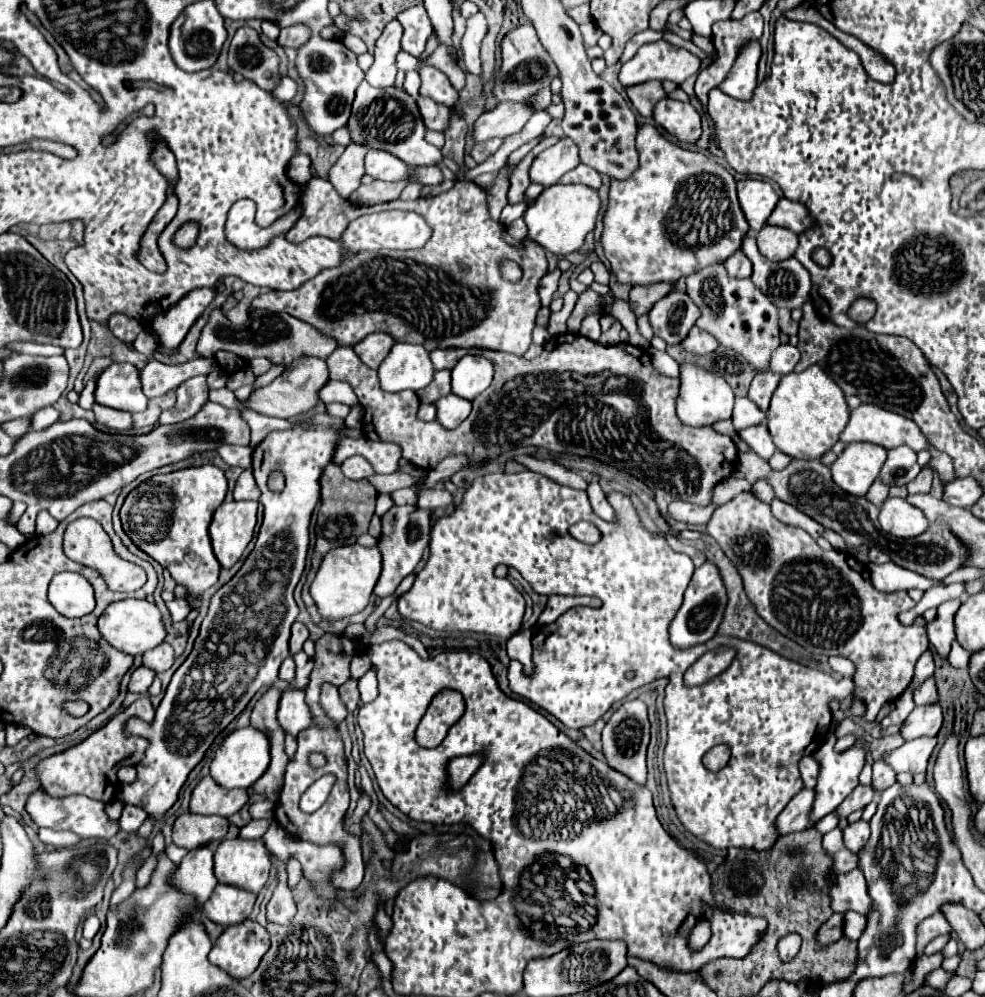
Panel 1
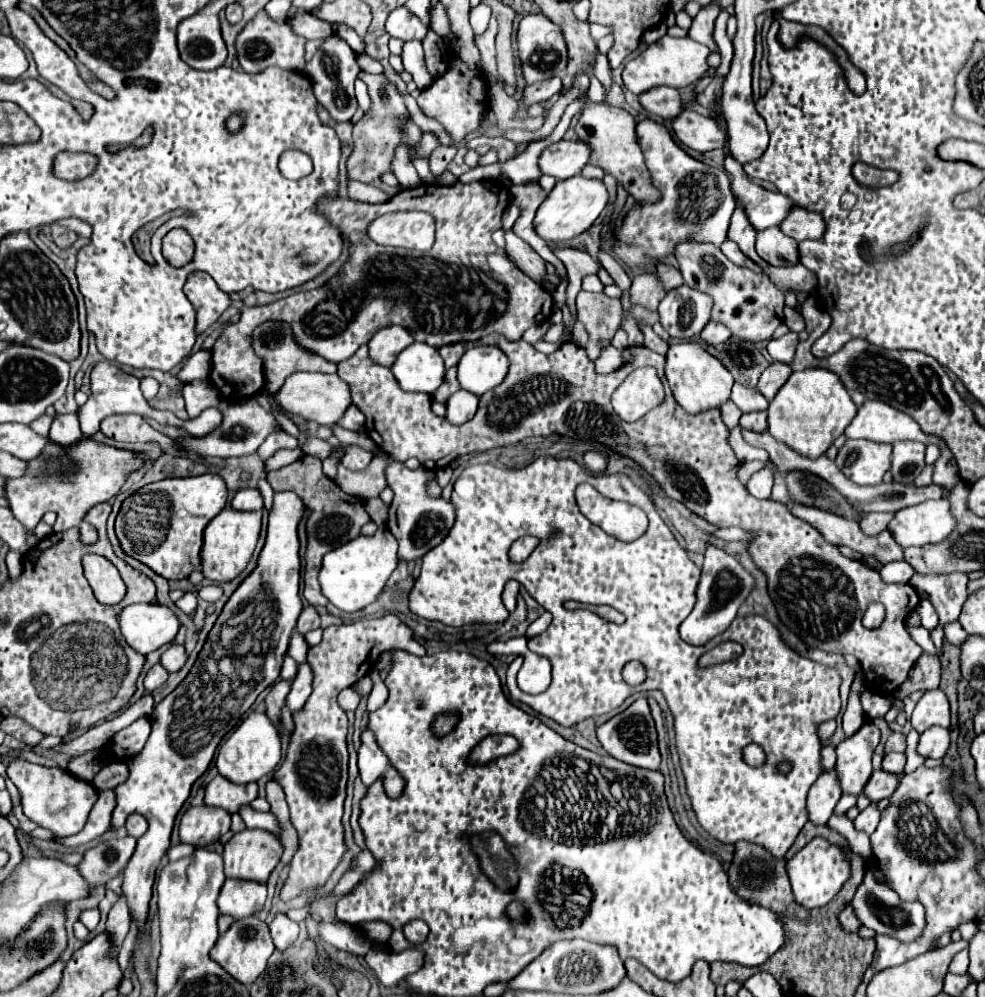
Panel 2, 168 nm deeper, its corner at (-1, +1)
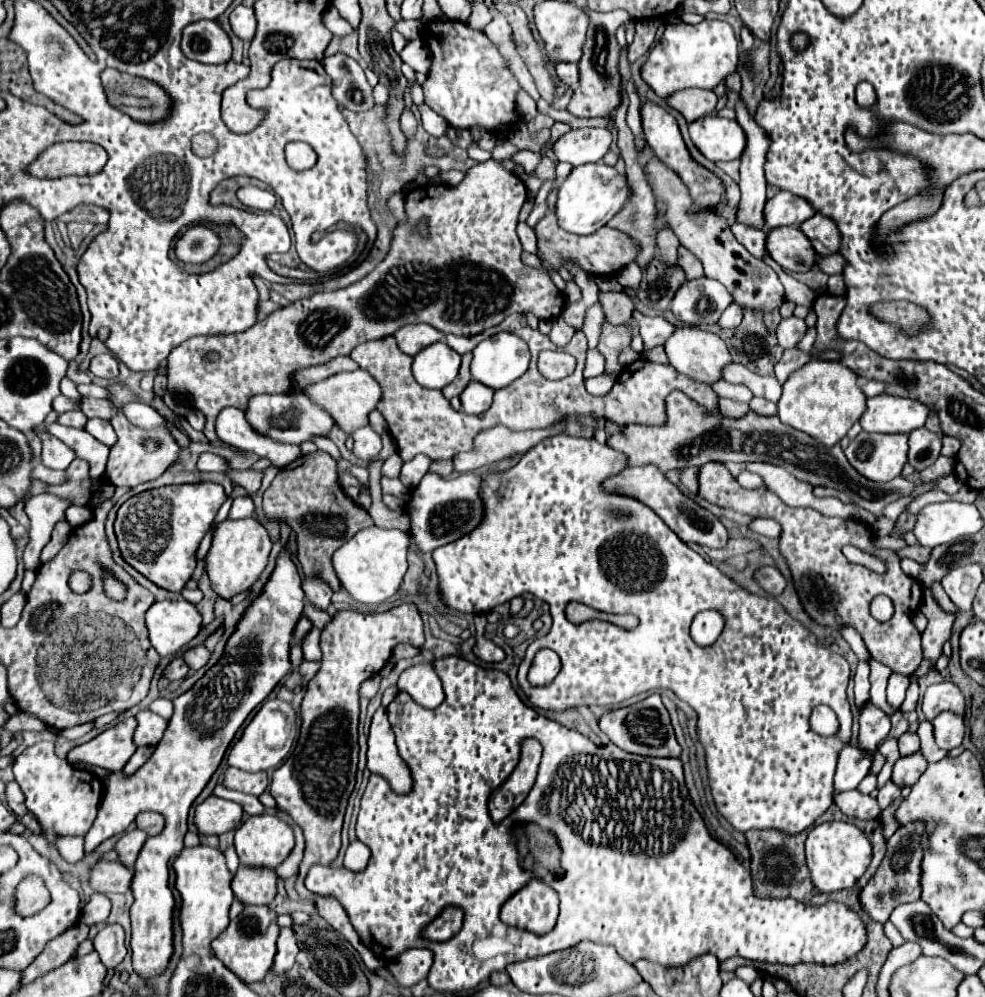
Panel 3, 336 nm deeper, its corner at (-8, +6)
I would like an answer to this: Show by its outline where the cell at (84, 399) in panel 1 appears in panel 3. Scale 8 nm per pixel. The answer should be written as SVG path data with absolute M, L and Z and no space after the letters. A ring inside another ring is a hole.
M50 424L50 426L38 426L46 428L50 434L60 438L66 446L70 446L78 458L88 460L92 478L100 478L106 472L106 460L108 460L108 446L102 442L96 442L86 430L82 428L70 428L62 424Z

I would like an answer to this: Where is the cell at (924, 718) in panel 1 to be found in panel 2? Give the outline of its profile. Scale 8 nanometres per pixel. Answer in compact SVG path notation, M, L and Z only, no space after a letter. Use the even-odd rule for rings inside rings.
M941 689L927 691L919 703L915 705L911 725L915 731L923 733L925 729L939 725L939 727L949 727L949 701Z

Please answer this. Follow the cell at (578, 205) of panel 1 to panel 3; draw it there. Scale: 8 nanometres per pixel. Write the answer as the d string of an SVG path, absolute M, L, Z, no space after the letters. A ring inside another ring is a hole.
M604 162L576 166L570 172L570 176L560 182L556 202L558 226L572 234L592 234L598 228L602 228L622 208L626 198L628 198L626 178L618 174L612 166L606 166Z

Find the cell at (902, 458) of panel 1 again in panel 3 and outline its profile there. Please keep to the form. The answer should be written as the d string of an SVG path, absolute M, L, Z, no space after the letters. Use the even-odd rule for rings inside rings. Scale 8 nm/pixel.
M916 428L910 432L910 450L908 450L908 464L922 472L924 468L932 466L940 454L942 436L930 432L928 428Z

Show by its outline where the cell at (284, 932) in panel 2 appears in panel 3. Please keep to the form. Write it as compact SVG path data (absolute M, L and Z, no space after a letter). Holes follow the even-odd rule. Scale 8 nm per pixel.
M280 928L280 936L278 936L278 952L274 958L274 966L272 970L282 974L288 968L292 968L294 958L298 954L298 944L296 944L296 934L292 928Z

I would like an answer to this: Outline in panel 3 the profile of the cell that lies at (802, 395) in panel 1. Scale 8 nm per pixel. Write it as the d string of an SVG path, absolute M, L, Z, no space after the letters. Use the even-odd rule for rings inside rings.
M812 358L804 368L792 372L792 378L784 382L782 398L778 400L780 422L824 442L824 446L838 444L850 426L866 410L866 396L858 388L858 376L840 362L826 362Z

